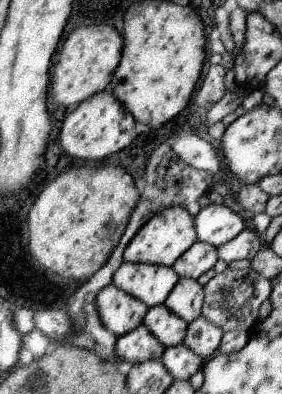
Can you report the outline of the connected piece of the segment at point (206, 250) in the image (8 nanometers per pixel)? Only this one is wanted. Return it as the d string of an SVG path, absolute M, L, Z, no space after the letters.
M197 240L172 265L180 278L198 279L217 263L218 253L216 247L207 242Z

